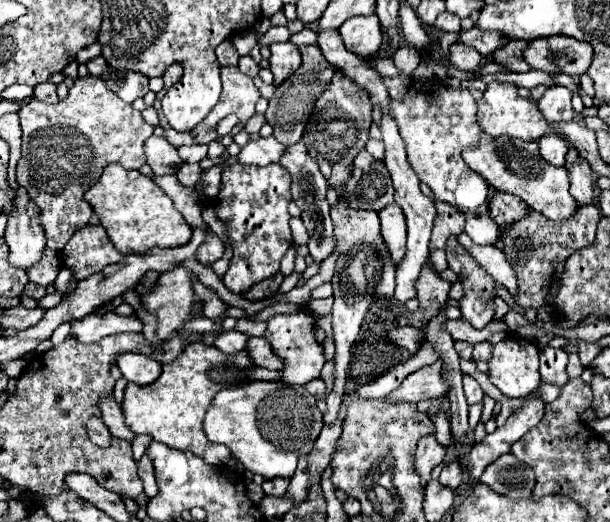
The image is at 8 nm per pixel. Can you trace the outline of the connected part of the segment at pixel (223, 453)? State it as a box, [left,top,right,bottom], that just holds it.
[120,342,254,466]

